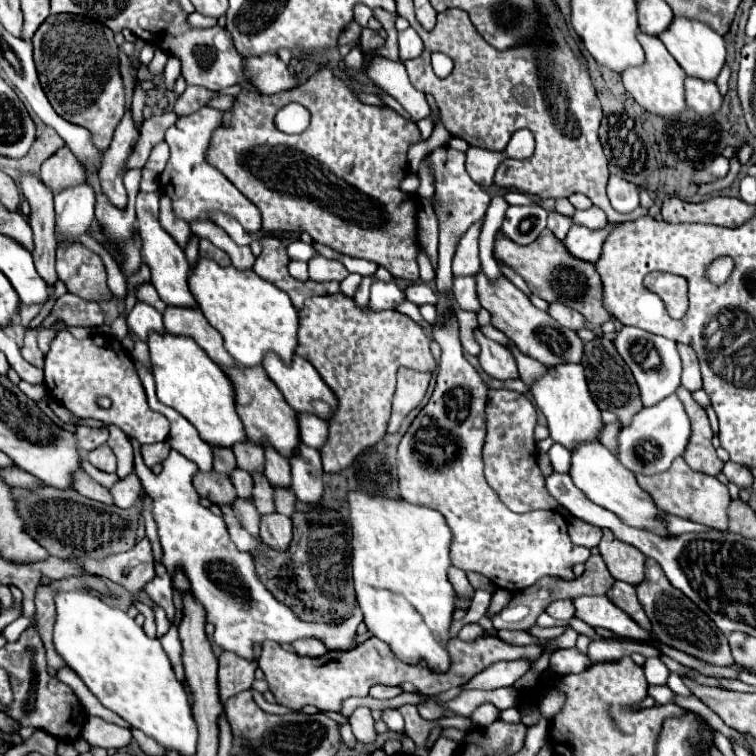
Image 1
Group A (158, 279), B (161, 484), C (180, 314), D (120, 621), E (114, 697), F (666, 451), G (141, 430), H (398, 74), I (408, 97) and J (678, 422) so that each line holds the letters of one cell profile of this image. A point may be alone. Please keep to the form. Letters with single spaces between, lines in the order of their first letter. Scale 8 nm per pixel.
A
B
C
D E
F J
G
H I

